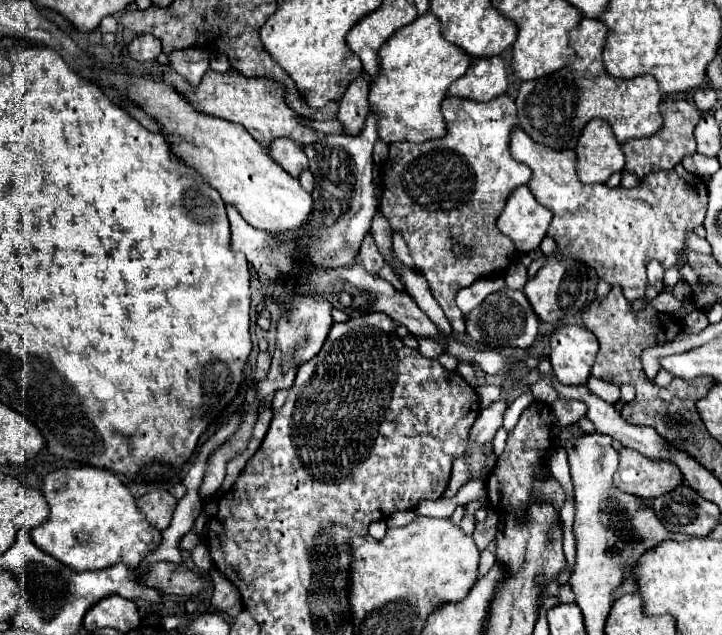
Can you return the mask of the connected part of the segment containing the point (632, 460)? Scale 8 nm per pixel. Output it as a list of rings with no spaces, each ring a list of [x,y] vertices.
[[[626,446],[618,450],[618,456],[620,464],[614,474],[614,486],[626,494],[654,500],[682,482],[682,472],[668,460],[652,460]]]

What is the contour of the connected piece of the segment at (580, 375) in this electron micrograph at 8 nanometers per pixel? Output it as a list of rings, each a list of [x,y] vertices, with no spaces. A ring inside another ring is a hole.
[[[564,324],[550,332],[550,364],[562,384],[586,384],[598,354],[598,338],[580,326]]]

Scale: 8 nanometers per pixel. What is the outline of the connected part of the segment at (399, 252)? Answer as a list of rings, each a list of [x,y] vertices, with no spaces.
[[[398,230],[394,232],[394,252],[396,252],[396,256],[398,256],[406,266],[412,268],[412,258],[410,258],[408,248],[406,248],[406,242],[404,242],[404,238],[402,238],[402,234],[400,234]]]

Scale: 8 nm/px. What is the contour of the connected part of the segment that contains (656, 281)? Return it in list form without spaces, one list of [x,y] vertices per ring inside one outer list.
[[[652,260],[646,264],[648,268],[648,290],[646,290],[646,298],[654,298],[660,294],[662,290],[662,276],[664,276],[664,268]]]

